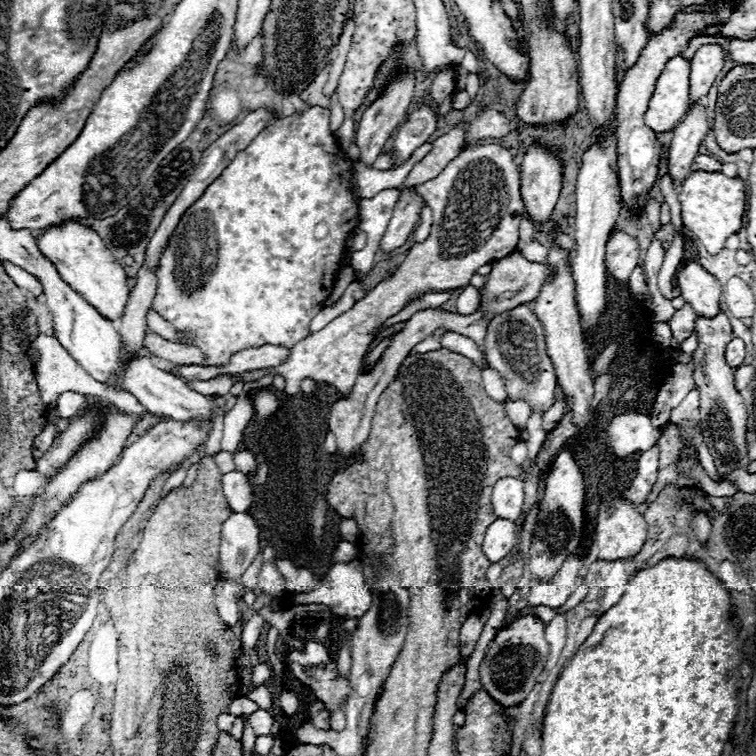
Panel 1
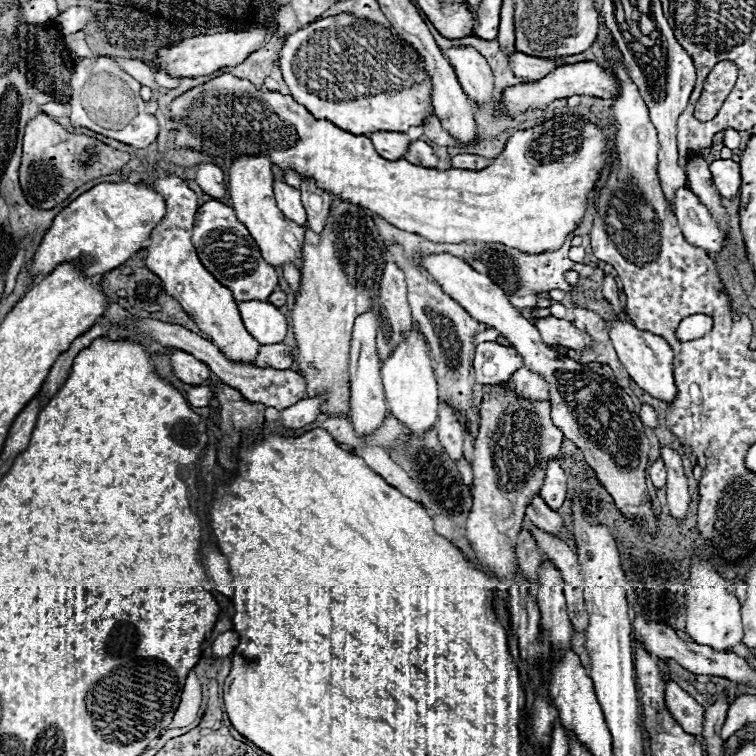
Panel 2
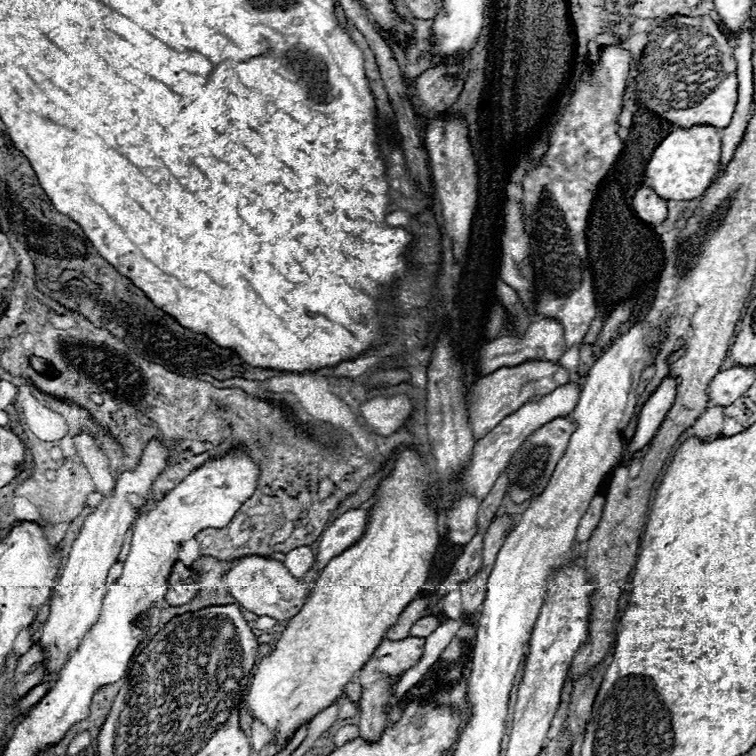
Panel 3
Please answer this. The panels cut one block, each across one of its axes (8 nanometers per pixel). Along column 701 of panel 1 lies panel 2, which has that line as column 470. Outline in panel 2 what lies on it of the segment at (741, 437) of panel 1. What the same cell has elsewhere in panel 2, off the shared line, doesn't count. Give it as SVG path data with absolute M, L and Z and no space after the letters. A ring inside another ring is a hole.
M390 246L390 252L396 256L396 264L406 274L408 302L412 308L412 316L418 322L418 328L424 334L424 338L430 346L434 364L436 364L434 370L436 370L438 384L440 384L440 400L450 402L452 408L458 412L460 422L468 422L472 436L476 436L476 432L478 432L478 424L476 424L478 406L472 406L472 390L476 384L474 382L474 368L472 368L474 336L478 332L484 332L486 326L472 320L470 314L460 304L456 304L448 294L444 294L436 282L428 280L422 274L422 268L418 266L418 262L414 262L410 256L406 256L400 246Z

